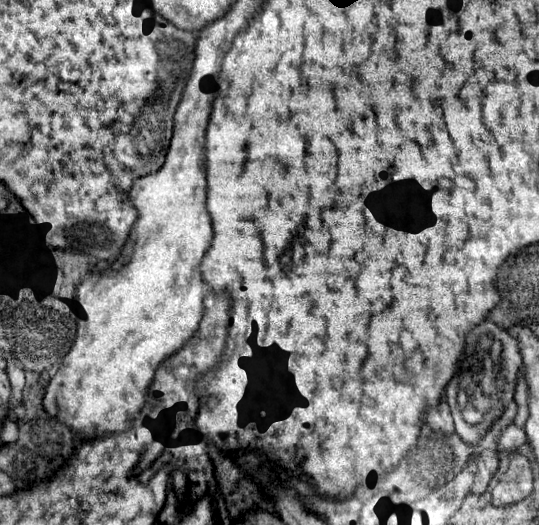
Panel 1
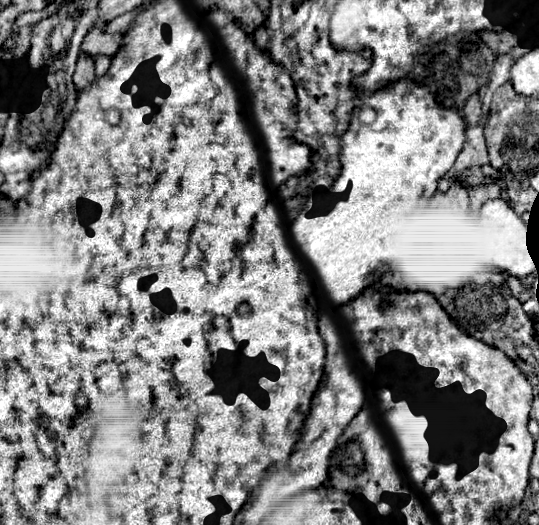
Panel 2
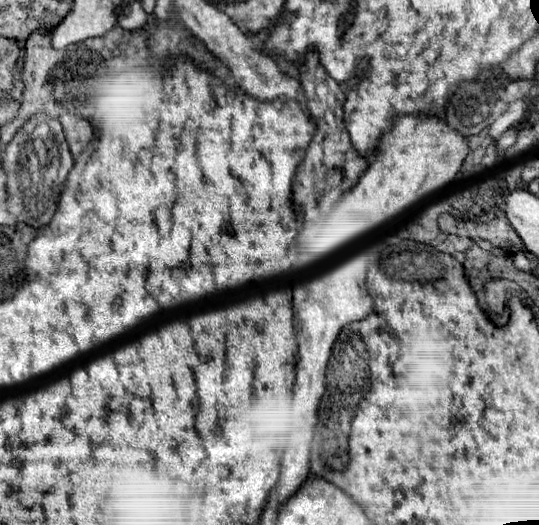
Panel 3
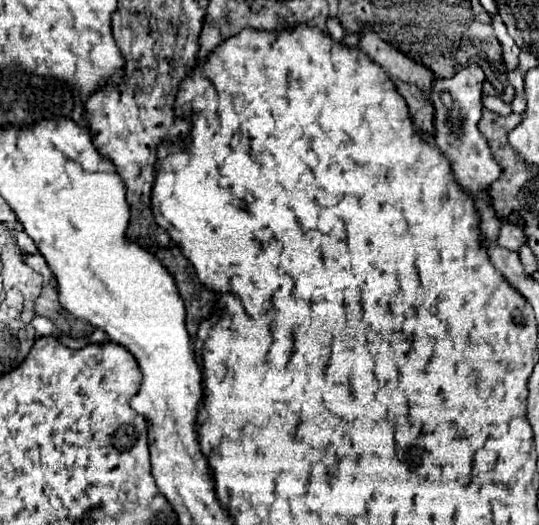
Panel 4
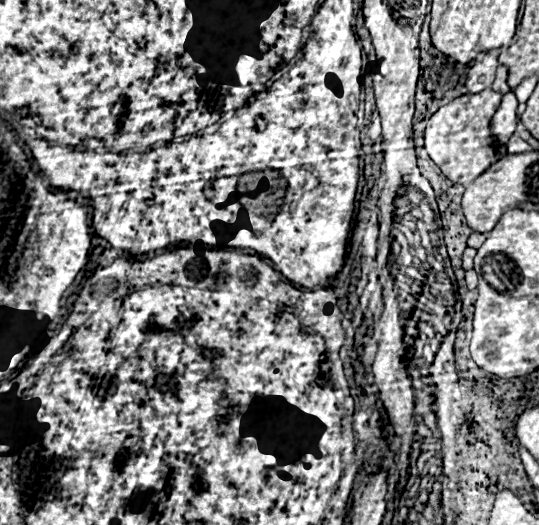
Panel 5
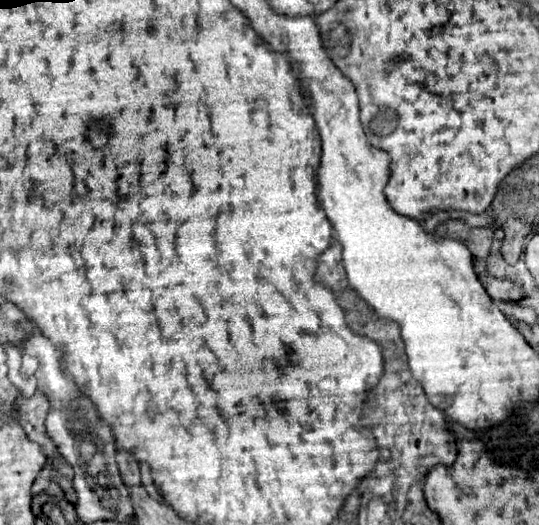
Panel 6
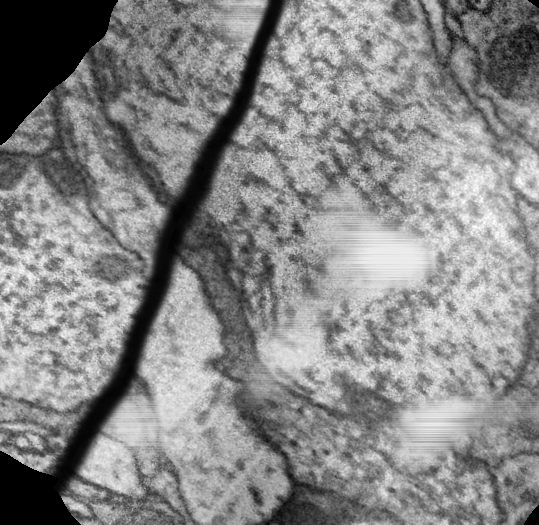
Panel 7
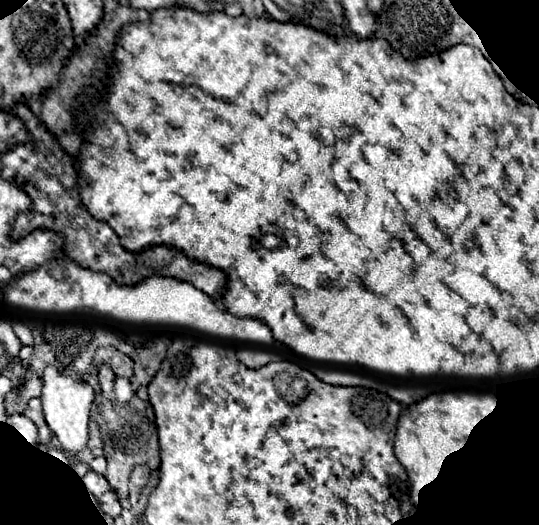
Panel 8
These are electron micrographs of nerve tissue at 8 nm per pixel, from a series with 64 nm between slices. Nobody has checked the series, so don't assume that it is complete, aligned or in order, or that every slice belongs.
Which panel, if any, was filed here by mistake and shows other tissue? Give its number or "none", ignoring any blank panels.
5

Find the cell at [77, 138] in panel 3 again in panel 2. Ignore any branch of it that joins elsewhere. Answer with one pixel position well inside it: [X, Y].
[84, 76]

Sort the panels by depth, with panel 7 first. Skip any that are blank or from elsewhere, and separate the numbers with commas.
7, 4, 6, 2, 8, 1, 3

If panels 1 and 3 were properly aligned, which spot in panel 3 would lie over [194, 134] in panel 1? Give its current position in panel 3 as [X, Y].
[308, 372]

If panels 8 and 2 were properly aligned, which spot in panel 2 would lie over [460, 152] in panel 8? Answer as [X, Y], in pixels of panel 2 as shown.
[41, 334]

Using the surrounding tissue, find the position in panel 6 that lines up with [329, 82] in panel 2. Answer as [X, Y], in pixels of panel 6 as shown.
[412, 434]

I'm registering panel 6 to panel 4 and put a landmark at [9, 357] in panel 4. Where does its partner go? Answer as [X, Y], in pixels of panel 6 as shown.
[509, 189]

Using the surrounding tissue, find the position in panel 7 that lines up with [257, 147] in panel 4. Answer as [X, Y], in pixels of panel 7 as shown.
[384, 324]

